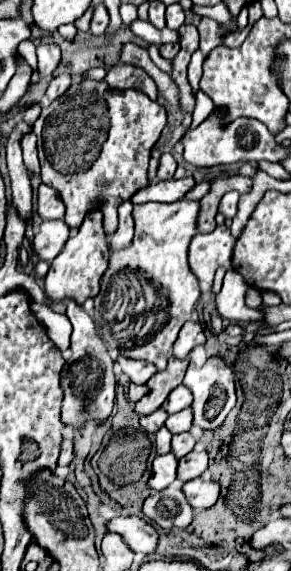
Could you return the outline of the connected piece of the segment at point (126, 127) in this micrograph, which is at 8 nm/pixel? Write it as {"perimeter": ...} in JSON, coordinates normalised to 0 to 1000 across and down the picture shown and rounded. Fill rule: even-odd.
{"perimeter":[[[282,140],[282,144],[268,144],[268,147],[247,147],[247,151],[241,151],[241,154],[227,158],[227,165],[220,165],[220,168],[206,168],[206,172],[199,172],[192,179],[179,179],[172,186],[158,186],[158,189],[144,189],[144,200],[137,200],[137,207],[131,207],[131,210],[117,214],[117,221],[110,221],[110,228],[117,228],[117,235],[131,238],[131,277],[137,277],[137,294],[144,294],[144,308],[137,308],[137,312],[144,312],[144,319],[151,319],[151,322],[165,322],[165,326],[179,326],[179,329],[186,329],[186,333],[192,333],[192,336],[206,340],[206,347],[213,347],[213,354],[220,354],[220,361],[227,361],[227,375],[220,375],[220,389],[227,389],[227,392],[234,392],[234,396],[241,396],[247,403],[254,403],[254,399],[268,399],[268,396],[282,392],[282,385],[289,385],[289,378],[296,378],[296,375],[309,375],[316,368],[337,368],[337,364],[351,364],[351,375],[357,375],[357,406],[364,406],[364,413],[385,413],[385,410],[399,406],[399,396],[405,396],[405,375],[399,375],[399,368],[405,368],[405,361],[412,361],[419,354],[433,354],[433,350],[447,350],[447,347],[454,347],[454,340],[460,340],[460,336],[467,336],[467,333],[474,333],[481,326],[502,326],[502,322],[509,322],[509,308],[502,308],[502,301],[509,301],[509,277],[515,277],[515,263],[522,263],[522,256],[536,252],[536,245],[550,242],[550,231],[557,231],[557,224],[564,224],[564,221],[570,221],[570,193],[564,193],[564,189],[557,189],[557,186],[550,186],[543,179],[522,179],[522,175],[515,175],[515,172],[509,172],[509,168],[502,168],[495,161],[481,161],[481,158],[385,158],[385,154],[371,154],[371,147],[364,147],[364,144],[330,144],[330,140]],[[364,193],[371,193],[371,207],[378,207],[378,221],[371,221],[371,231],[364,231],[364,210],[357,210],[357,200],[364,200]],[[268,221],[316,221],[316,238],[357,238],[357,242],[364,242],[364,245],[351,249],[351,256],[344,256],[344,266],[337,266],[337,273],[330,273],[330,277],[316,280],[316,287],[309,287],[309,284],[296,284],[296,280],[309,277],[309,256],[296,256],[289,249],[275,249],[275,242],[268,242],[268,238],[282,238],[282,235],[268,235],[268,231],[261,231],[261,224],[268,224]]]}

